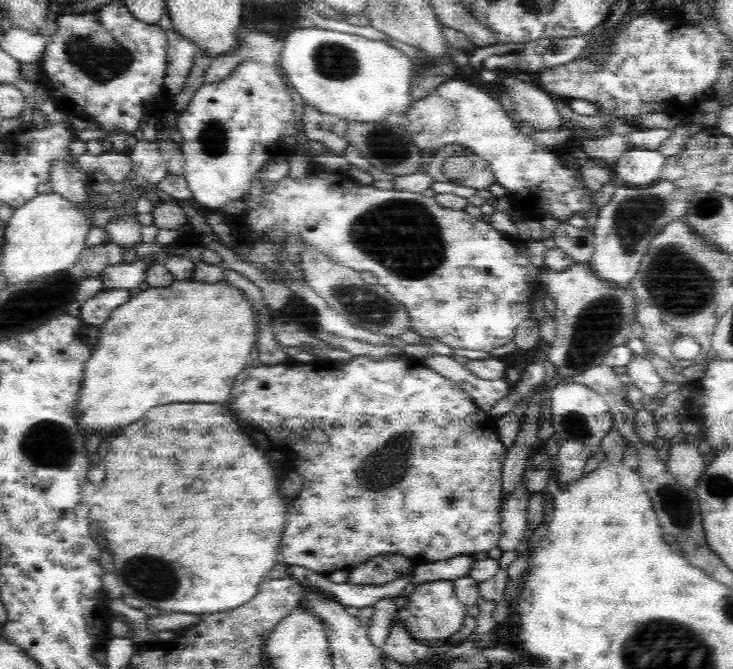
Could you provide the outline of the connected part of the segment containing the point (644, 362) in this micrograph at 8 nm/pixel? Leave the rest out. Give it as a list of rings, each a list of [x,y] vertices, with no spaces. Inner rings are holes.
[[[634,354],[634,358],[626,364],[626,368],[625,373],[630,376],[632,385],[640,388],[644,394],[654,397],[664,390],[665,380],[650,359]]]

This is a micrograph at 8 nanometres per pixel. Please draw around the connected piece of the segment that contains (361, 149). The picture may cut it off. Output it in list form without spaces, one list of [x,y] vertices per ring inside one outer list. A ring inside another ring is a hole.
[[[350,121],[344,137],[349,144],[355,146],[361,156],[364,156],[378,170],[382,170],[394,176],[404,176],[425,170],[422,161],[425,155],[420,148],[414,145],[410,131],[402,126],[390,126],[386,122],[360,122]]]

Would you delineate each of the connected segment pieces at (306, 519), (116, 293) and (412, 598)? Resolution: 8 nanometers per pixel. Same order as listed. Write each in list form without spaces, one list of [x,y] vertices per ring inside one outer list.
[[[374,355],[354,356],[351,361],[338,363],[330,359],[311,360],[309,363],[281,363],[277,365],[252,365],[244,368],[232,387],[230,410],[236,418],[258,428],[280,450],[292,450],[296,472],[304,476],[303,487],[296,500],[288,506],[288,524],[280,544],[281,561],[288,565],[304,566],[314,572],[330,574],[335,570],[350,571],[359,564],[378,555],[400,554],[421,564],[446,560],[452,556],[487,553],[499,548],[503,482],[502,471],[507,448],[500,443],[496,433],[498,418],[482,411],[460,384],[450,382],[434,369],[424,365],[421,358],[409,355],[376,359]]]
[[[122,288],[115,290],[102,290],[99,294],[86,300],[80,308],[80,317],[84,325],[102,326],[115,312],[116,308],[126,304],[131,296],[128,291]]]
[[[432,580],[416,585],[407,598],[407,603],[397,609],[394,618],[403,622],[403,626],[416,642],[436,649],[437,645],[445,645],[450,636],[462,628],[467,613],[465,607],[455,593],[452,580]]]

